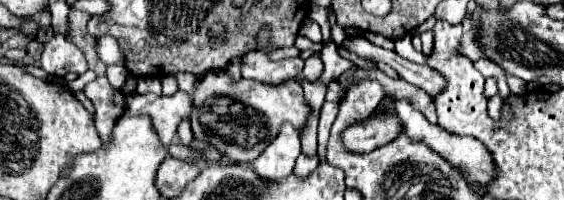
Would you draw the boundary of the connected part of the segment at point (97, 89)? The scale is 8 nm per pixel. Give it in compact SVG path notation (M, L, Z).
M99 77L97 81L85 87L85 95L93 101L95 107L95 127L103 145L111 143L111 133L119 117L125 113L125 95L115 89L107 77Z

